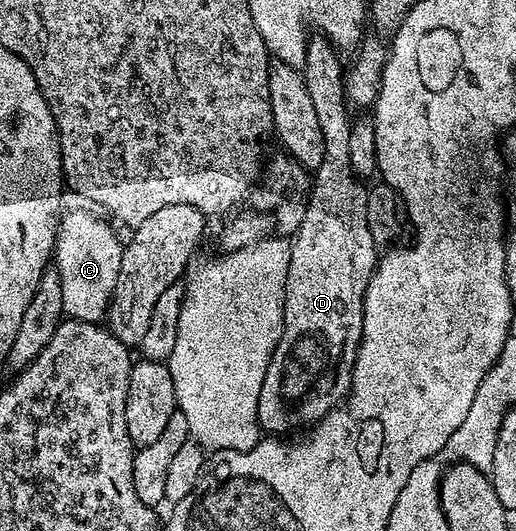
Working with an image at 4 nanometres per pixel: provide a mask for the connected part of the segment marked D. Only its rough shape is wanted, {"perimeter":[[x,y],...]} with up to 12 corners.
{"perimeter":[[333,43],[306,44],[324,133],[290,243],[258,425],[349,396],[378,266]]}

